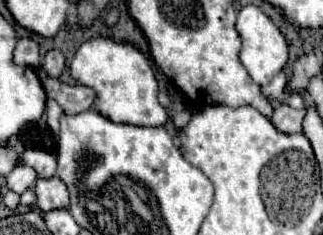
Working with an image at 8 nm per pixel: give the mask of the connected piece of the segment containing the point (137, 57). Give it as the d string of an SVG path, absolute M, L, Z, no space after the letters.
M99 36L81 44L73 62L71 76L85 86L91 86L99 94L95 110L119 124L135 126L163 126L167 122L165 108L157 102L157 80L145 54L131 42L117 42L107 36Z

